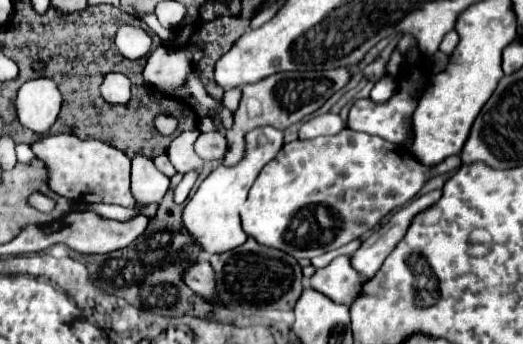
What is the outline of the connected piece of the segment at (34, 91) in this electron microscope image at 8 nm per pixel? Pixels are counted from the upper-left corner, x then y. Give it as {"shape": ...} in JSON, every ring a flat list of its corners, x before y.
{"shape":[[35,78,21,86,17,94,17,116,23,126,47,132,61,110,61,92,51,78]]}

